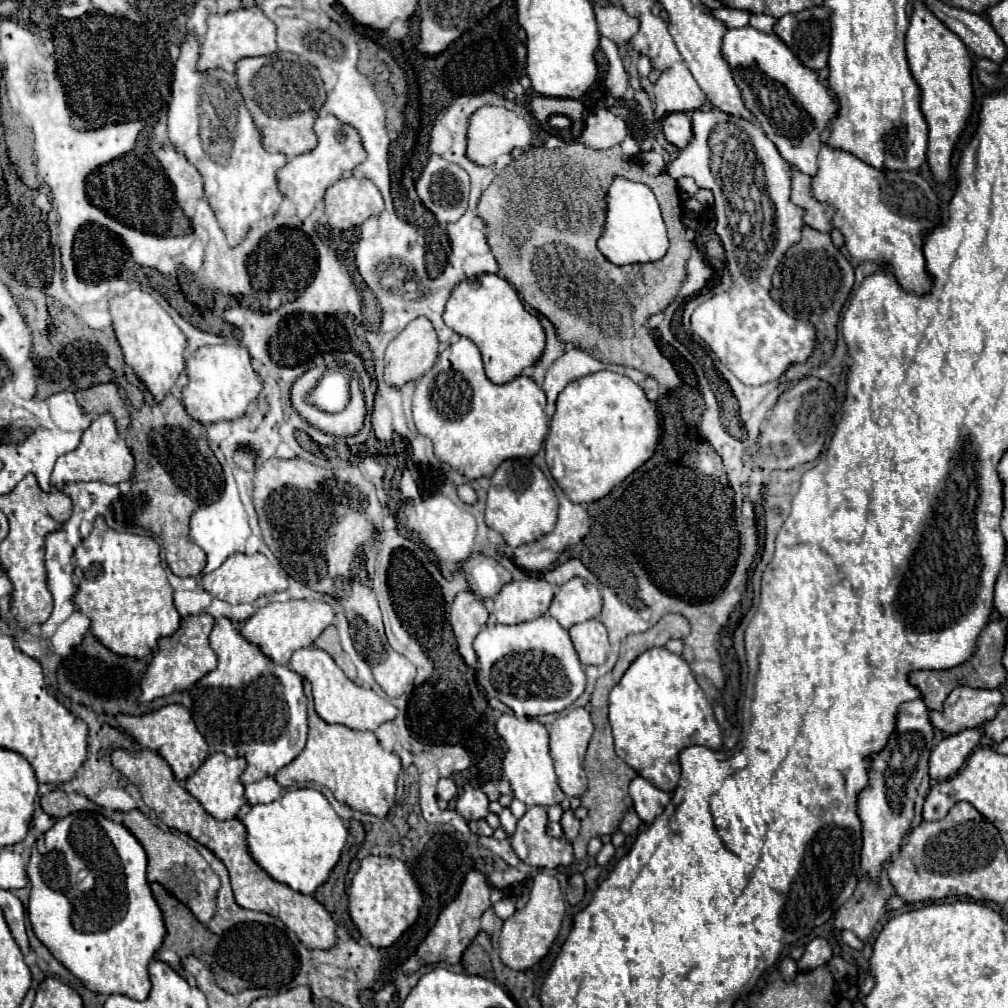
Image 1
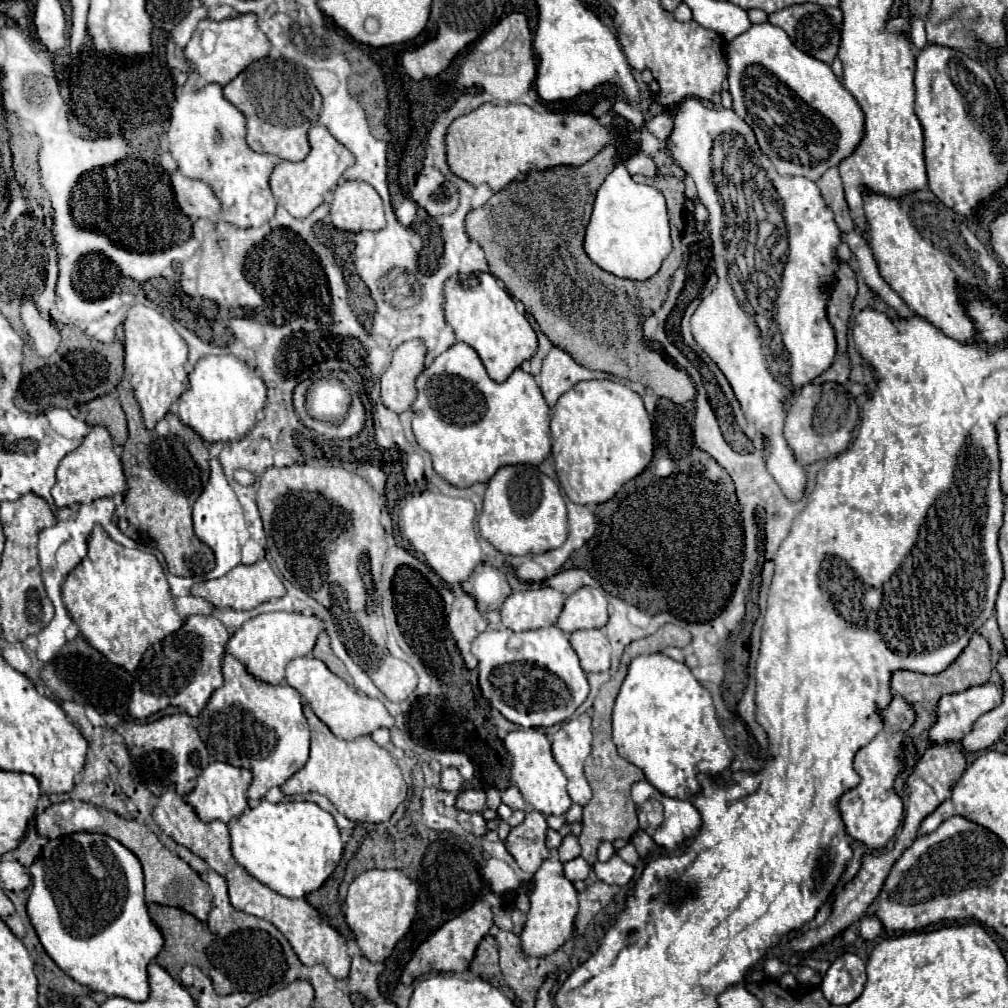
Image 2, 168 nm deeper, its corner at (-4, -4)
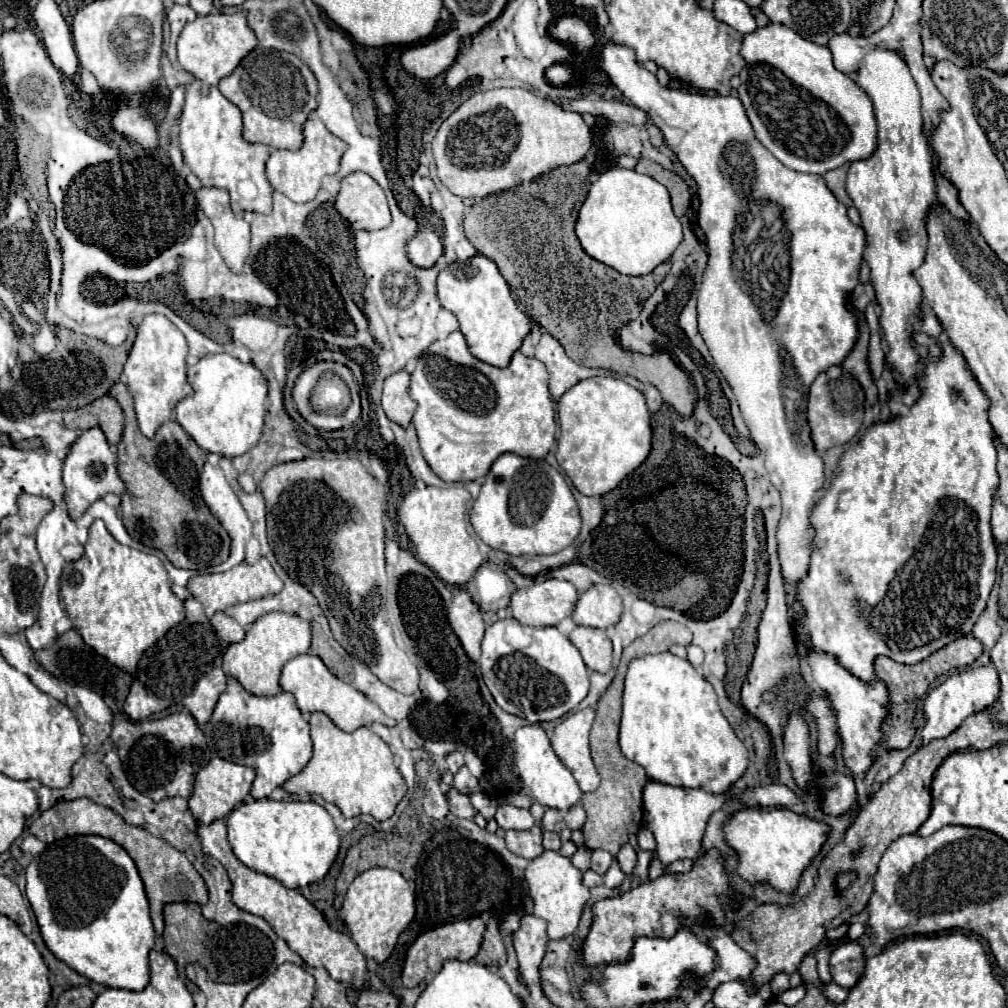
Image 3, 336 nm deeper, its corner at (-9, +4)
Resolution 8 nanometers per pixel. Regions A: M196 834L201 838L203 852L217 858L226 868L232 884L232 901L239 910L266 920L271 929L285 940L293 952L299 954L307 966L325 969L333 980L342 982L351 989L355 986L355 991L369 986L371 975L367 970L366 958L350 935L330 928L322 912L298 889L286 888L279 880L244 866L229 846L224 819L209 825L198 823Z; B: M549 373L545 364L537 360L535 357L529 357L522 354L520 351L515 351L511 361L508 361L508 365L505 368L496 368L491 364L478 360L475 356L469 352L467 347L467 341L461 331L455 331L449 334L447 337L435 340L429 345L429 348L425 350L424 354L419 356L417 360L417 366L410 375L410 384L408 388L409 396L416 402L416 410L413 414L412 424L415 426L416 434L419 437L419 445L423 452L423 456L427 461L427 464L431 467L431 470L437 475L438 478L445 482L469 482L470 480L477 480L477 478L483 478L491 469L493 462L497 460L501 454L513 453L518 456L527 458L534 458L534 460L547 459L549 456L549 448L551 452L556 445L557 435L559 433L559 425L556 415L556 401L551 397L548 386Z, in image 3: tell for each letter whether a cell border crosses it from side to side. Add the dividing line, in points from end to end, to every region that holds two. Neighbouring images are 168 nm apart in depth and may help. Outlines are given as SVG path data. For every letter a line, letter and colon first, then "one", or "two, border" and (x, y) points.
A: one
B: one

